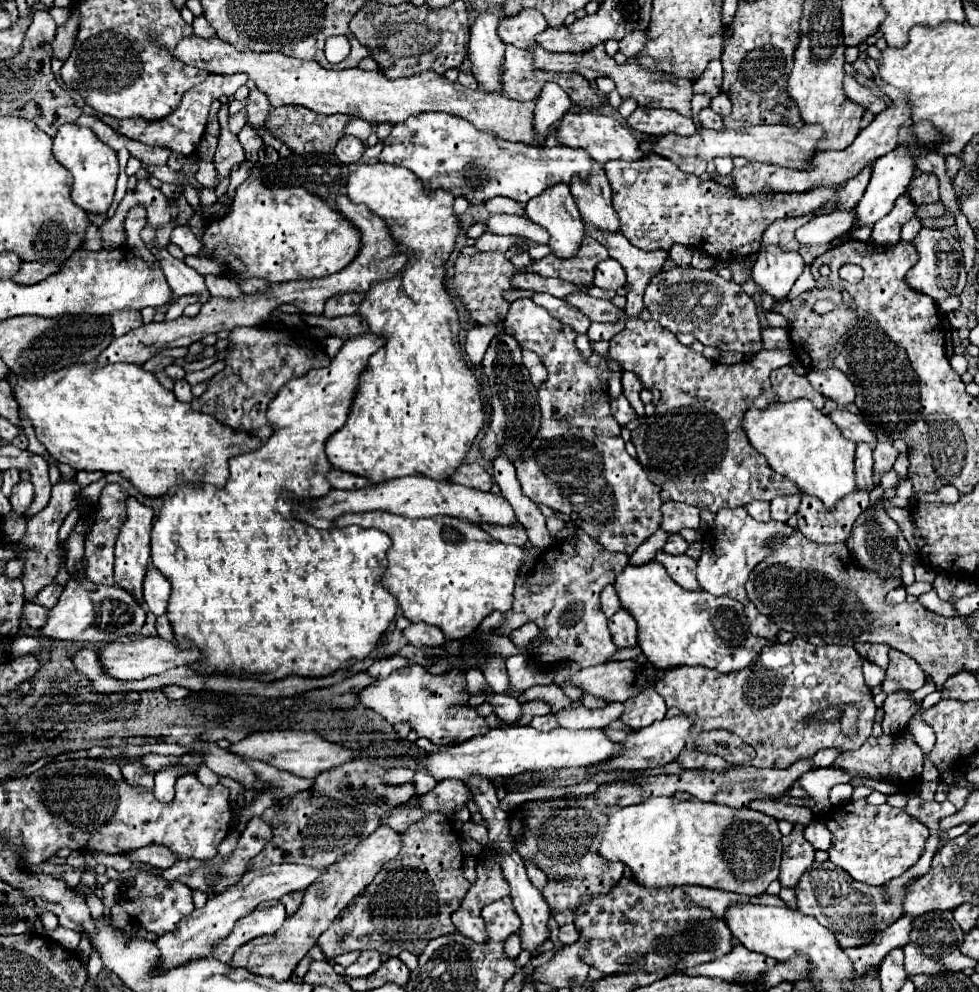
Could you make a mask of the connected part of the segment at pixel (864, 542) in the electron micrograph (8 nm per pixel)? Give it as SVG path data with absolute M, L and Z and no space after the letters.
M880 500L876 508L870 506L866 512L862 512L858 516L858 520L846 540L846 546L862 568L868 568L868 570L880 572L880 574L894 574L900 570L900 562L902 562L902 556L896 550L896 544L890 540L890 536L894 536L896 532L898 532L898 524L886 516L882 500Z

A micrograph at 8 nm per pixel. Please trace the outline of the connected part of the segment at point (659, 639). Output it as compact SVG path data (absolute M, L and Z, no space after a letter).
M650 560L646 564L634 566L628 564L614 582L614 588L618 592L620 604L626 612L632 614L632 618L638 624L638 646L642 648L644 656L660 670L668 670L674 666L706 666L718 672L738 672L750 664L756 662L760 650L764 646L770 646L772 642L756 638L750 634L748 620L744 620L744 608L740 602L732 598L722 596L710 596L708 592L690 592L680 588L666 572L662 564L656 560Z

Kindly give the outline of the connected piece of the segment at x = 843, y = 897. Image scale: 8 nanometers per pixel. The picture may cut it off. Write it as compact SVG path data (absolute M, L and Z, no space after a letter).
M912 796L912 798L908 798L906 812L930 828L930 838L926 842L926 848L924 848L920 860L912 868L908 868L908 872L904 872L900 878L886 882L882 888L880 886L874 888L874 886L852 880L852 876L848 872L844 872L842 868L838 868L836 864L826 860L822 864L816 864L808 872L804 872L800 884L796 886L798 910L802 910L808 916L820 918L818 922L834 932L834 936L836 936L838 944L842 944L842 948L854 948L854 946L862 946L862 944L872 942L872 936L876 932L888 928L892 922L896 922L904 914L904 908L902 908L904 890L912 880L918 880L920 876L930 872L932 856L934 856L934 850L938 848L938 842L940 842L940 838L938 838L940 826L938 824L942 818L954 814L954 804L950 800L944 800L940 804L934 800L926 802L920 796Z

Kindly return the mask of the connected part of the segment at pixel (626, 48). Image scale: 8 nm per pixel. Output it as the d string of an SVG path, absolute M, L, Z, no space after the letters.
M632 32L618 42L618 52L622 52L626 58L634 58L646 42L646 32Z

